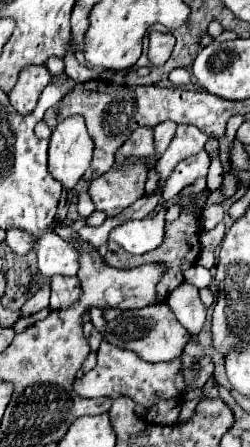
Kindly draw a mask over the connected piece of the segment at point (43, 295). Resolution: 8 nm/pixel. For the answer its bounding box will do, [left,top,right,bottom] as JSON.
[21,285,50,315]

